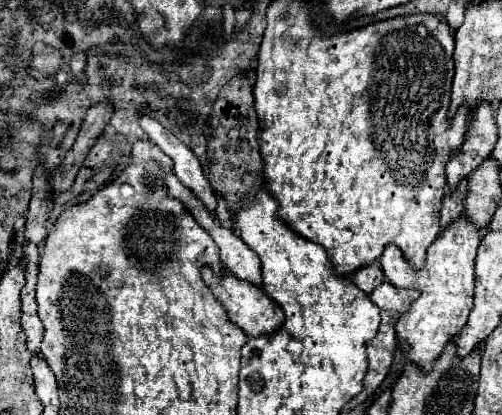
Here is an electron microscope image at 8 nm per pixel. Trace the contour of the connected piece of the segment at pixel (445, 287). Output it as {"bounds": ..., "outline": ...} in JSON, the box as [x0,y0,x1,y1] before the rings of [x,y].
{"bounds":[379,216,483,370],"outline":[[[459,216],[451,226],[443,228],[439,238],[431,244],[427,262],[423,270],[411,268],[403,260],[403,252],[395,244],[387,244],[383,256],[379,258],[381,268],[387,280],[399,288],[417,288],[421,296],[411,304],[411,308],[395,324],[397,344],[409,352],[409,360],[429,370],[433,360],[443,352],[445,344],[455,338],[461,328],[467,324],[467,316],[473,308],[473,290],[475,290],[475,256],[483,232],[477,224]]]}

